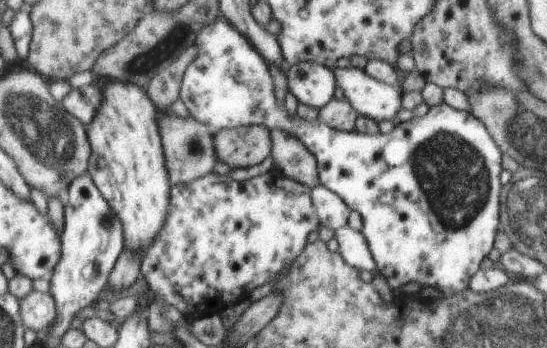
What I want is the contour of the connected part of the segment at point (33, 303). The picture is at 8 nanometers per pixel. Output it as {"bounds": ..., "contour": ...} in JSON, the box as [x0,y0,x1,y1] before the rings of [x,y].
{"bounds":[19,290,58,332],"contour":[[[33,290],[27,298],[19,299],[21,303],[21,318],[26,330],[41,332],[54,324],[58,317],[55,297],[49,292]]]}

